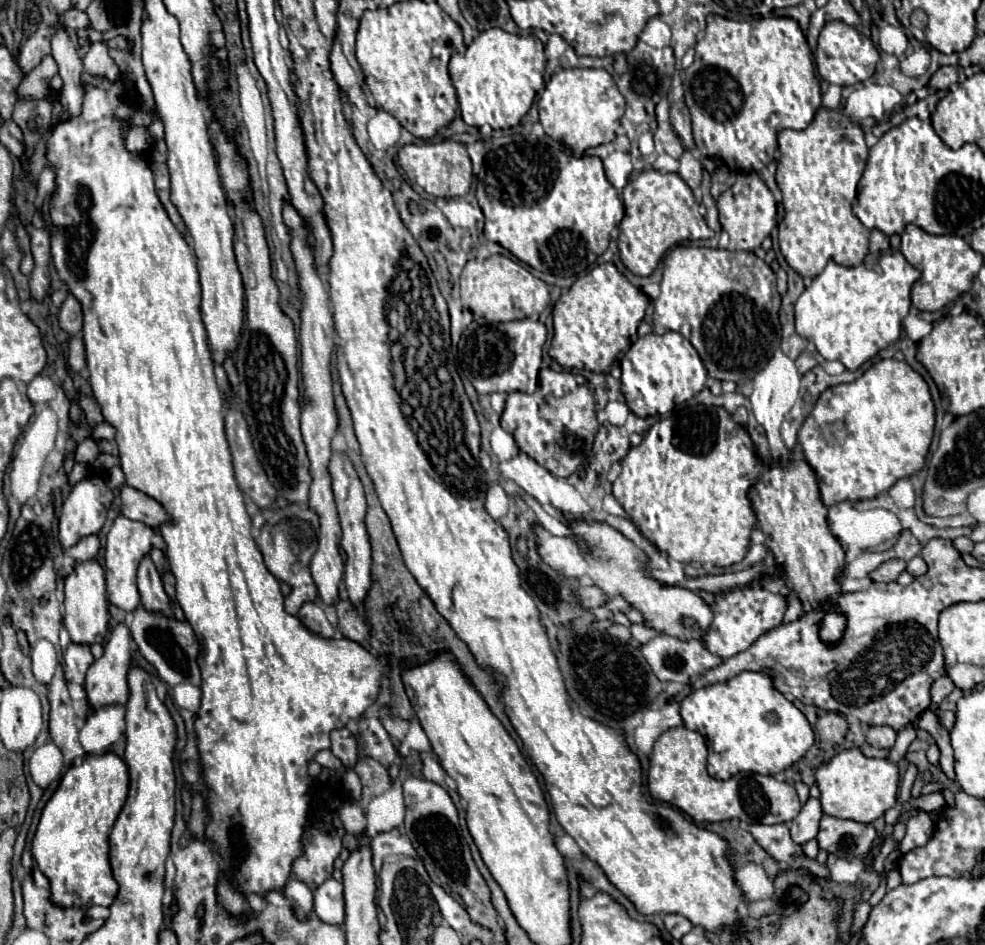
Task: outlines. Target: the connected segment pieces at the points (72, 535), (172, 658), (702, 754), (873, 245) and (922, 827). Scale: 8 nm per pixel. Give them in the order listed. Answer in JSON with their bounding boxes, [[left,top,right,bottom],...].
[[60,475,112,549],[130,607,202,687],[648,727,802,823],[870,229,890,253],[900,813,934,853]]

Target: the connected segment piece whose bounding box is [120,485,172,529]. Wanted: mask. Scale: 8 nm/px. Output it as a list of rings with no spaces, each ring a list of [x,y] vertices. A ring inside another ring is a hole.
[[[124,485],[122,487],[122,515],[126,515],[128,519],[136,519],[142,521],[150,527],[160,527],[164,523],[172,523],[170,515],[164,511],[164,507],[148,497],[148,495],[140,495],[140,491]]]

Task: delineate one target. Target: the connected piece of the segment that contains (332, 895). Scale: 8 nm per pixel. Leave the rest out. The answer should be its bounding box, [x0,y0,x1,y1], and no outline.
[314,879,346,927]

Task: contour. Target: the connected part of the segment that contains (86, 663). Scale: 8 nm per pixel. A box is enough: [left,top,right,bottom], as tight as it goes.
[64,643,94,685]

